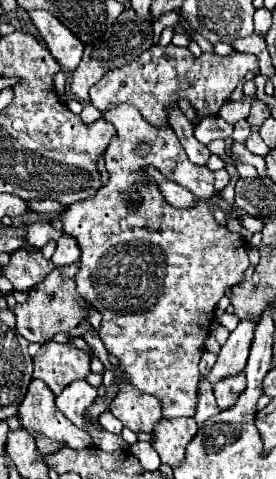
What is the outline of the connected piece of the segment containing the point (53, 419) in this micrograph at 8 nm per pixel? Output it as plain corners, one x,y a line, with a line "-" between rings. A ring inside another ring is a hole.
32,379
28,393
18,411
20,425
30,431
32,437
44,435
52,441
60,441
72,449
84,449
92,445
86,431
74,427
54,405
54,393
38,379

